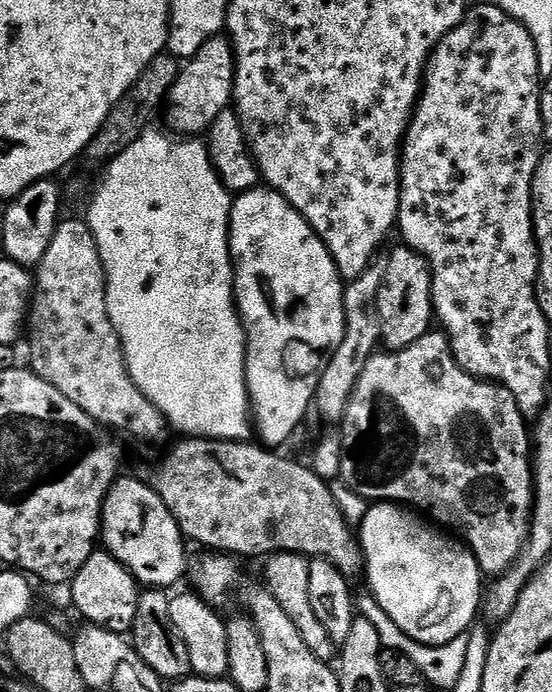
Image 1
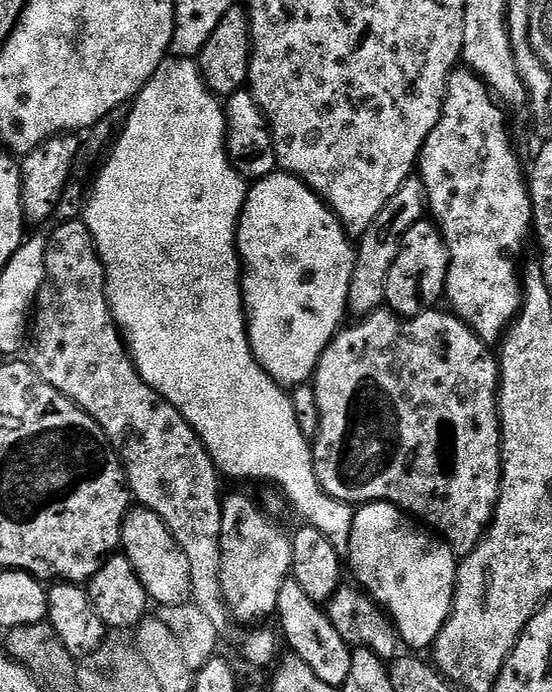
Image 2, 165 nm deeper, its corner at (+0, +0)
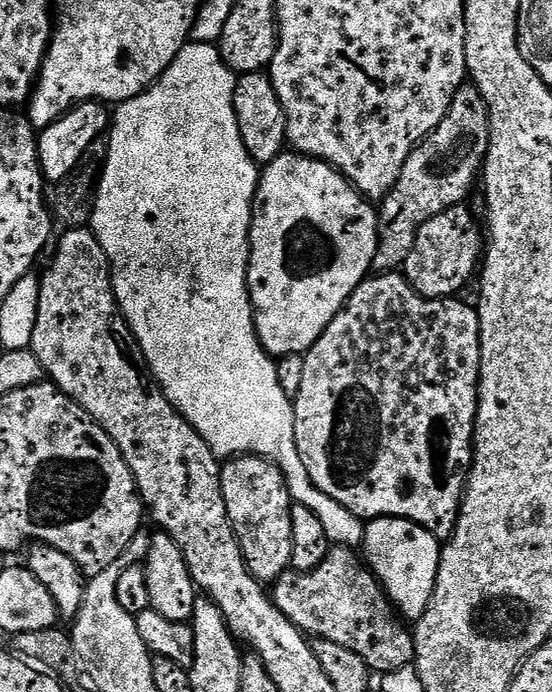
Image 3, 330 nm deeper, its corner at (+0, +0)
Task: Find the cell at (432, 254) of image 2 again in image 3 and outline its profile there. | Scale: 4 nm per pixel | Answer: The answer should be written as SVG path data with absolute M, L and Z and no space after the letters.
M468 206L442 210L442 214L430 218L430 222L418 230L414 250L410 250L410 258L404 260L402 275L408 279L410 286L414 286L414 290L418 290L418 294L426 298L452 298L460 294L471 280L473 283L485 252L485 233L480 233L480 224L472 217Z

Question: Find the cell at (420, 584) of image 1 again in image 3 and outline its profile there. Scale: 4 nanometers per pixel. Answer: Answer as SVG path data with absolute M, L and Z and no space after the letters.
M383 516L364 525L363 559L405 621L415 622L426 614L439 578L441 551L441 541L421 524L397 516Z

